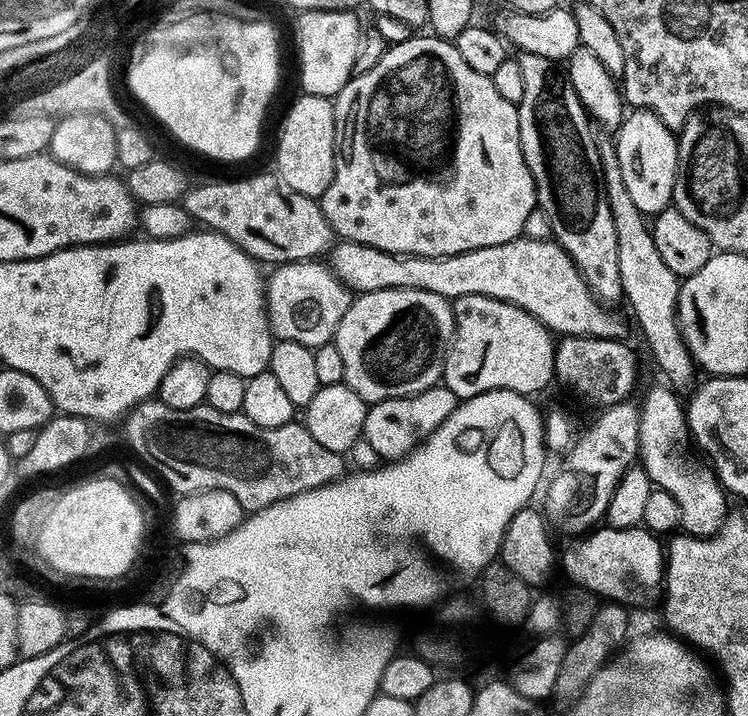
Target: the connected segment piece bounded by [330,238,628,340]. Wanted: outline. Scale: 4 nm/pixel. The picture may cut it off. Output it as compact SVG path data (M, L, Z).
M517 238L510 242L502 242L498 246L486 246L453 256L399 256L386 250L374 250L370 246L340 242L330 253L330 267L342 283L357 293L391 288L430 290L430 294L438 294L449 302L455 302L460 296L489 296L526 310L531 316L538 318L538 322L548 327L549 332L561 337L597 336L607 340L627 337L627 326L612 313L615 311L609 310L601 303L591 286L584 280L570 254L566 254L564 247L552 238Z

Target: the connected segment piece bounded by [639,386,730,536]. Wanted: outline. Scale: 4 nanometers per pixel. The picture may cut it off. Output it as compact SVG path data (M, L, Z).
M668 386L664 388L652 388L645 398L644 404L639 405L640 410L640 455L642 467L644 467L648 476L657 489L669 492L675 498L681 507L683 515L683 529L694 536L715 536L730 520L730 511L728 512L729 493L720 482L720 477L716 475L711 467L708 468L700 460L695 460L688 453L688 444L690 445L690 433L686 419L686 408L675 396L673 389Z

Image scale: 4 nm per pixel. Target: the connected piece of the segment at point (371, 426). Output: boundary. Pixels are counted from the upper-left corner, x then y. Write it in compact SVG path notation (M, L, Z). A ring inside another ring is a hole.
M437 386L430 390L422 390L422 394L377 400L369 407L364 423L363 439L380 456L385 456L385 461L391 462L407 456L426 439L450 414L454 414L458 401L450 389Z

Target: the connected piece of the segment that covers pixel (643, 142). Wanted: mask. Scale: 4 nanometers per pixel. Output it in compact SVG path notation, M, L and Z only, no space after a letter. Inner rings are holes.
M637 108L629 111L619 128L614 132L614 143L618 154L618 166L622 166L622 179L626 181L626 191L630 198L638 205L638 210L645 214L655 214L664 211L672 204L672 191L674 190L674 178L678 170L678 139L677 133L669 130L653 112L646 108Z

